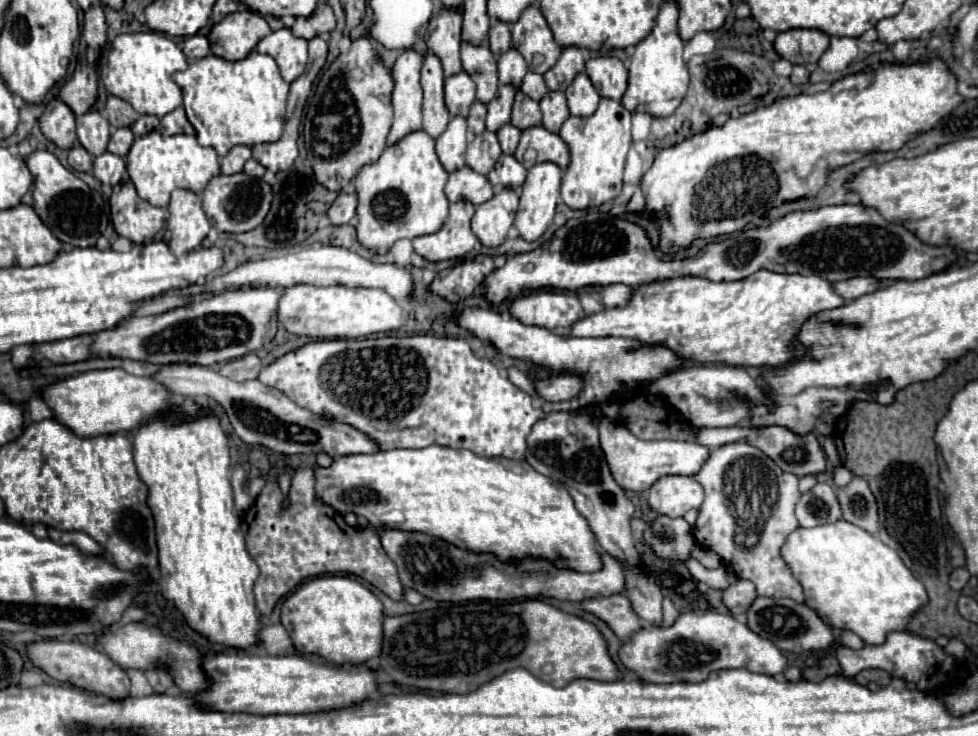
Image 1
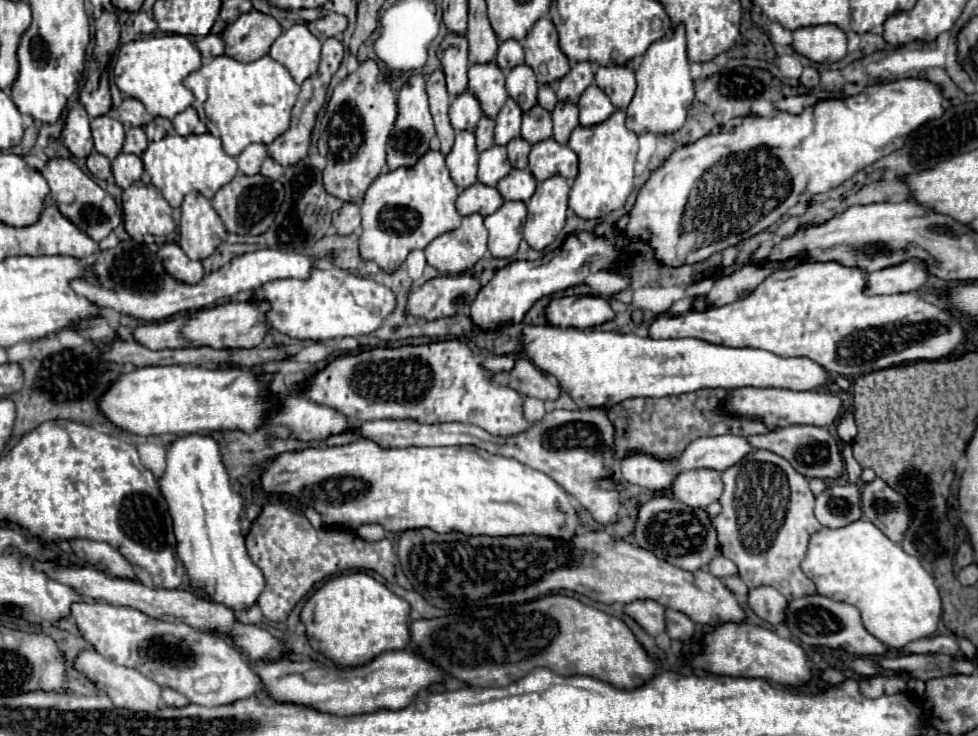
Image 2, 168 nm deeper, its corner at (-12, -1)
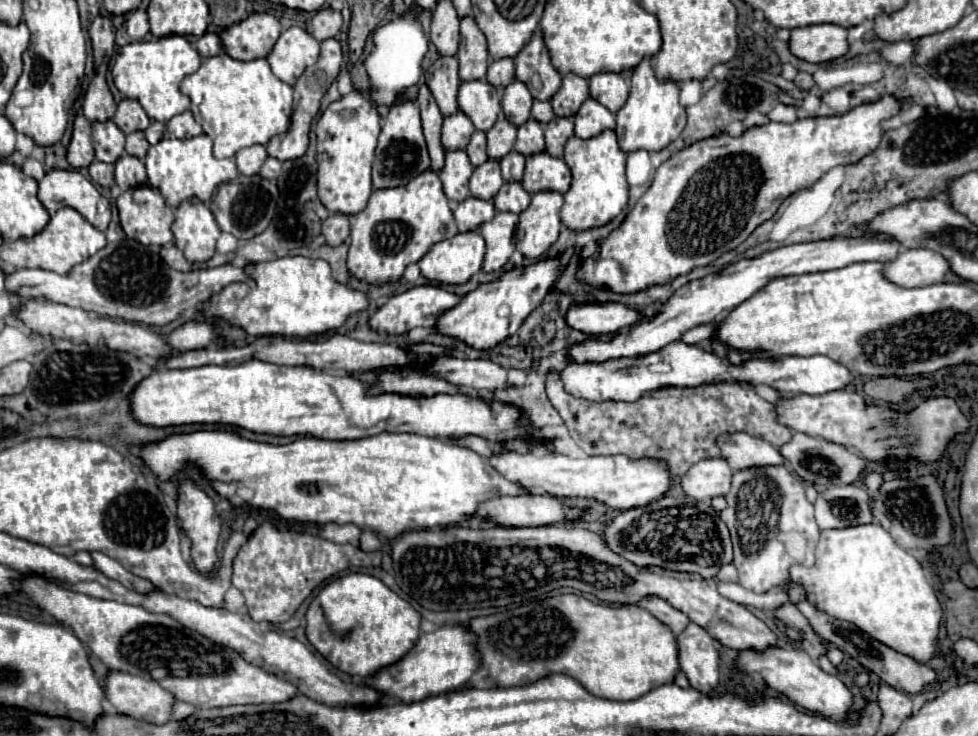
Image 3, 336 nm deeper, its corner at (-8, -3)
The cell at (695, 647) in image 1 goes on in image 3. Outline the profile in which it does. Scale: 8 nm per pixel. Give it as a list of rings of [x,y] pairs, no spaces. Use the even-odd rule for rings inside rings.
[[[774,648],[774,650],[766,650],[762,654],[754,652],[754,650],[744,650],[740,652],[738,660],[736,660],[738,668],[740,670],[750,670],[750,664],[758,664],[756,672],[764,672],[766,676],[762,676],[766,680],[766,684],[782,694],[786,694],[794,704],[814,712],[814,714],[820,714],[824,718],[830,718],[830,720],[846,720],[848,716],[848,710],[852,706],[852,692],[850,688],[838,678],[838,676],[832,676],[832,674],[826,674],[804,650],[784,650],[784,648]],[[768,658],[778,658],[778,666],[774,666],[772,670],[764,670],[760,666],[766,664]]]

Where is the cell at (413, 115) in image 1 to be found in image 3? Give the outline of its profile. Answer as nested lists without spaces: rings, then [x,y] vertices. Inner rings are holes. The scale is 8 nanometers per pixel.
[[[396,102],[390,108],[386,120],[382,122],[382,132],[378,136],[376,156],[372,164],[372,186],[376,190],[406,186],[412,178],[416,178],[428,168],[430,168],[430,158],[428,158],[428,150],[422,134],[420,110],[414,102]]]

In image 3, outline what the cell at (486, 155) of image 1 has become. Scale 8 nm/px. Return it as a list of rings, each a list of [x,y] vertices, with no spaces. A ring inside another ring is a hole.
[[[488,160],[482,166],[474,168],[474,174],[470,178],[470,194],[474,198],[492,200],[502,184],[504,180],[500,176],[500,164]]]

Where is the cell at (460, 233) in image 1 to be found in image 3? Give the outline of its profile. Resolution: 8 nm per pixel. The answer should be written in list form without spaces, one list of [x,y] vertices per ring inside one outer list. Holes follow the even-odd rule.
[[[474,230],[434,244],[418,266],[422,276],[430,282],[464,284],[482,268],[482,260],[484,238]]]

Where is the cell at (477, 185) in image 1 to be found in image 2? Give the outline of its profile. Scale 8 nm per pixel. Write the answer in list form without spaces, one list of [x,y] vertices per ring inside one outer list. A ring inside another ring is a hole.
[[[476,182],[464,190],[460,190],[456,198],[456,208],[462,216],[468,216],[470,212],[482,212],[482,216],[488,216],[494,212],[494,208],[502,206],[502,196],[494,186],[486,186],[482,182]]]

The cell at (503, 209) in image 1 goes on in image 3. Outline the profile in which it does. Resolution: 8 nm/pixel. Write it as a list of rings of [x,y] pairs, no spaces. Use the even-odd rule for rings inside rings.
[[[496,212],[496,216],[480,226],[480,234],[486,242],[486,256],[482,270],[494,272],[500,270],[514,252],[514,228],[518,224],[518,214]]]

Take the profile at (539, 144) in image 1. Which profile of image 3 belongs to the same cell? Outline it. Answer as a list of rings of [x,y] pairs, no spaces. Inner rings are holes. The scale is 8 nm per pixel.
[[[540,152],[526,158],[526,172],[522,178],[522,186],[528,194],[554,190],[554,192],[568,192],[570,188],[570,168],[562,158],[554,158],[548,152]]]

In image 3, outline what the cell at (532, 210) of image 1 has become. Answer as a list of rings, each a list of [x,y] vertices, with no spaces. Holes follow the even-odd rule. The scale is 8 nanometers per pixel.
[[[538,192],[532,196],[530,206],[520,214],[516,230],[516,250],[522,256],[536,260],[558,240],[562,202],[558,192]]]

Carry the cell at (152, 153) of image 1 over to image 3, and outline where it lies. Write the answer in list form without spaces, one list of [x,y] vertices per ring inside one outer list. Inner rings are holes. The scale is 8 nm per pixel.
[[[202,134],[196,138],[186,140],[160,140],[156,146],[150,146],[146,154],[146,172],[148,185],[158,188],[166,202],[170,202],[172,208],[176,208],[180,202],[188,198],[198,198],[204,204],[210,202],[214,190],[228,180],[234,180],[240,170],[236,170],[236,164],[232,160],[216,160],[212,156],[212,140]]]

